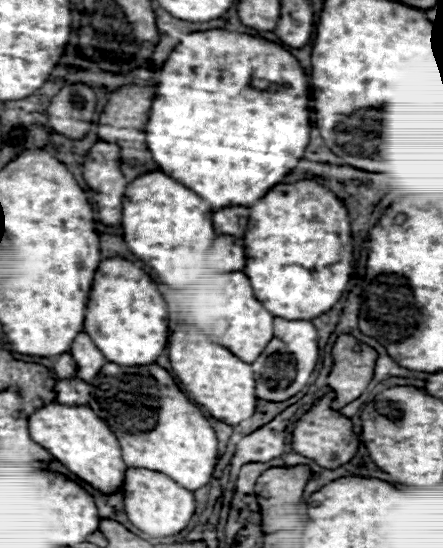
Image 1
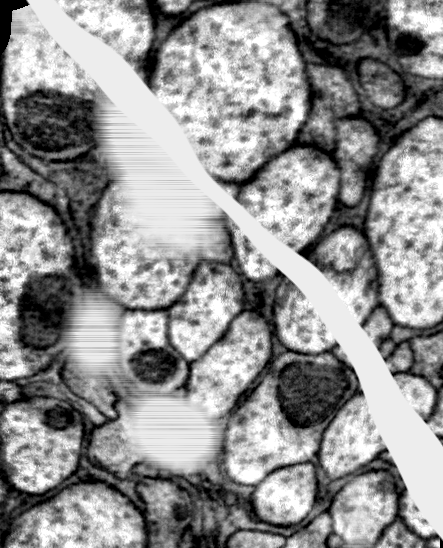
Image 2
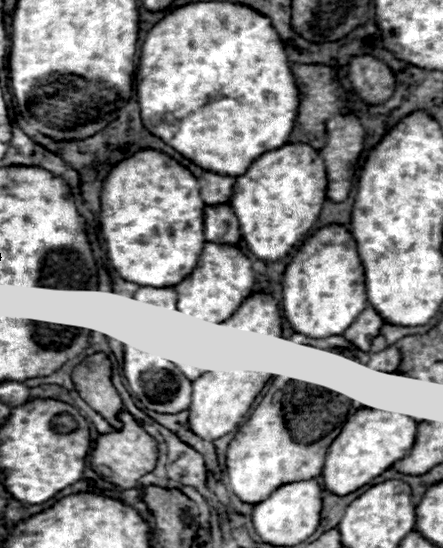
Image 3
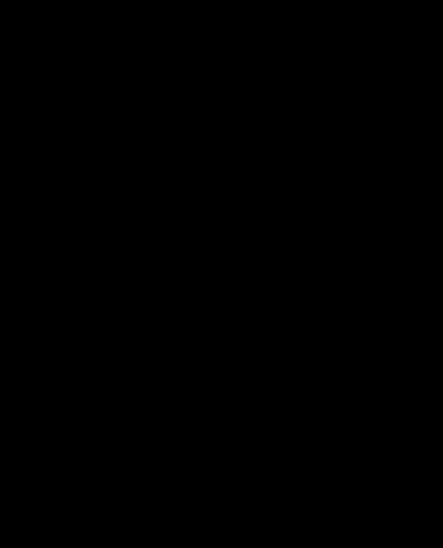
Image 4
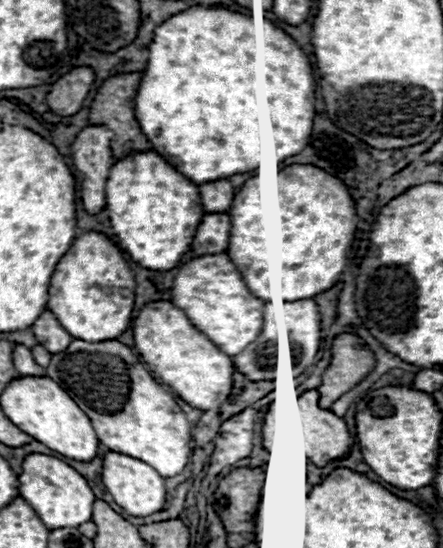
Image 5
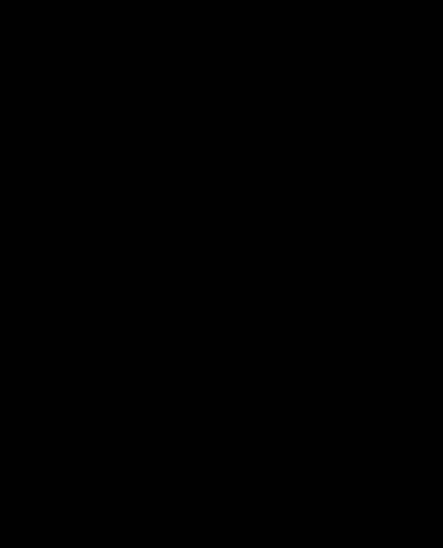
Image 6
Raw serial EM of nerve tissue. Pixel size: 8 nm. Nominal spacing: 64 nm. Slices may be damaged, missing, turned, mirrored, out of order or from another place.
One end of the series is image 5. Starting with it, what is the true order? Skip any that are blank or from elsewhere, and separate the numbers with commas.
5, 2, 3, 1

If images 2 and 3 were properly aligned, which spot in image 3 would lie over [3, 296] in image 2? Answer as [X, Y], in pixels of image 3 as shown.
[23, 266]

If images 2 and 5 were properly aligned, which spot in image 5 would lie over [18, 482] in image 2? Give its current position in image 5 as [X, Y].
[426, 477]

